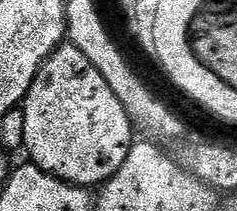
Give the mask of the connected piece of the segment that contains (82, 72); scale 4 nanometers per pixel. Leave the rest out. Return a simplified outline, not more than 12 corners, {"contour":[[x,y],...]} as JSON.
{"contour":[[64,44],[21,103],[37,168],[99,188],[133,123],[85,52]]}

